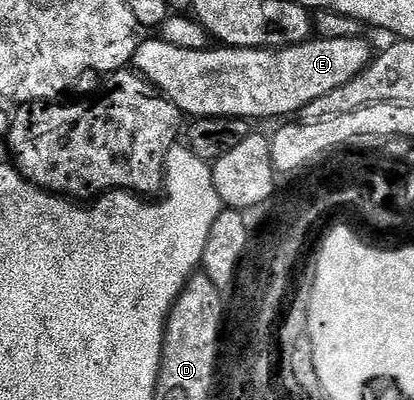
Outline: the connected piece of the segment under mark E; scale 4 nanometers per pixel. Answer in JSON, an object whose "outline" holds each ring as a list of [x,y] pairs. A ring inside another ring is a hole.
{"outline":[[[161,38],[143,39],[139,43],[132,64],[139,76],[149,80],[167,100],[171,100],[187,117],[234,117],[256,122],[256,120],[274,120],[277,116],[290,118],[301,113],[302,108],[316,98],[322,98],[332,90],[352,82],[370,64],[372,51],[366,38],[332,38],[319,40],[311,38],[302,44],[293,44],[291,48],[227,48],[225,46],[207,46],[200,50],[180,50],[172,42]]]}

